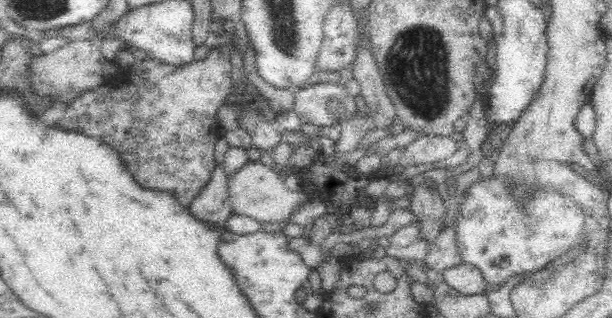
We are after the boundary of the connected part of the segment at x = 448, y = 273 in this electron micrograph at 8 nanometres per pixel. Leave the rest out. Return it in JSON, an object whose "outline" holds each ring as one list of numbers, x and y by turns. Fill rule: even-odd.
{"outline":[[460,263,440,273,441,279,464,295,482,294,485,291,485,277,482,277,479,269,469,263]]}

